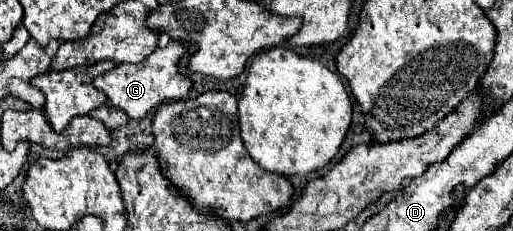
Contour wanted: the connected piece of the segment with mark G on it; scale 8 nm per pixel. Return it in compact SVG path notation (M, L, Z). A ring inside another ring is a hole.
M169 42L165 48L157 48L151 52L145 60L137 64L119 64L113 70L97 76L93 84L103 90L109 98L109 102L115 108L121 108L127 112L129 118L141 120L149 114L149 110L161 106L163 102L181 100L189 96L189 90L193 86L191 78L181 72L181 58L187 54L189 46L181 42Z

